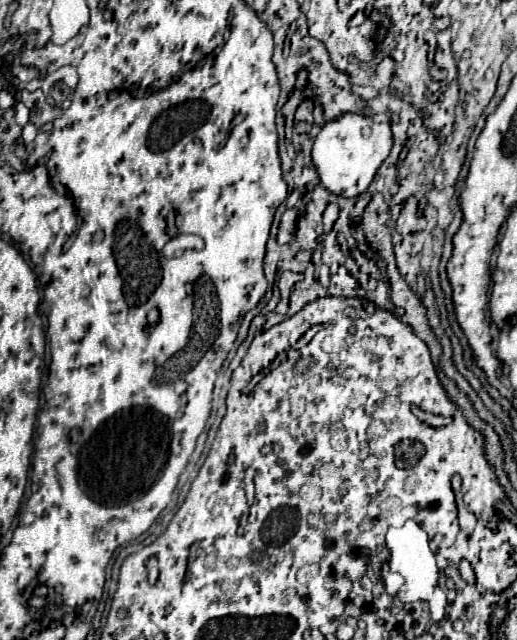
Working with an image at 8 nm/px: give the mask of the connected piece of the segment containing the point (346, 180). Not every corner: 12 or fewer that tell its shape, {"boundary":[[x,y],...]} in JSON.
{"boundary":[[345,112],[313,144],[321,184],[355,198],[393,146],[391,124]]}

